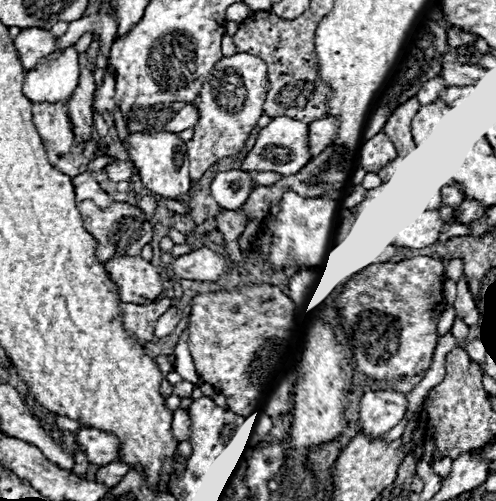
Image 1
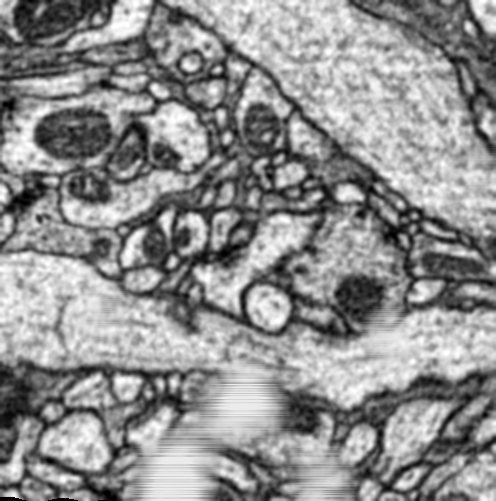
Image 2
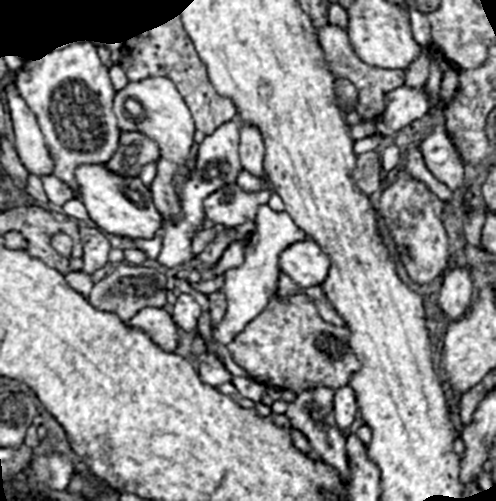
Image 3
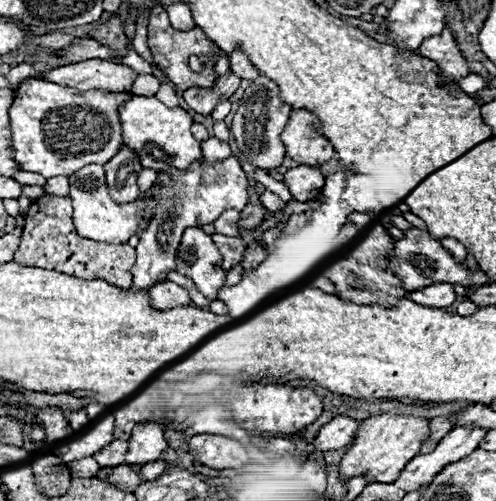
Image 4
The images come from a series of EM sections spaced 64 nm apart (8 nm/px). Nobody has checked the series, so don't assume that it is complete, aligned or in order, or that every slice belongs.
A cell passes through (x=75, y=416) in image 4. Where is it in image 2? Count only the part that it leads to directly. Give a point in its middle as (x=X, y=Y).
(x=53, y=412)

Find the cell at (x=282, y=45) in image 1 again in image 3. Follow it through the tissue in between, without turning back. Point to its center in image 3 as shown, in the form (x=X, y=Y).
(x=163, y=49)

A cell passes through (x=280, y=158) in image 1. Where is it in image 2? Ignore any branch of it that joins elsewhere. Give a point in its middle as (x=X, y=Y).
(x=147, y=245)

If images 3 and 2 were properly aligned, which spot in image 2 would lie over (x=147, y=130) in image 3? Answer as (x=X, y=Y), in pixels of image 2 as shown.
(x=103, y=187)

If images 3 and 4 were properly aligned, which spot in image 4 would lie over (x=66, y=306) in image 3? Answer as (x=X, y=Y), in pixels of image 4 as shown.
(x=261, y=53)

